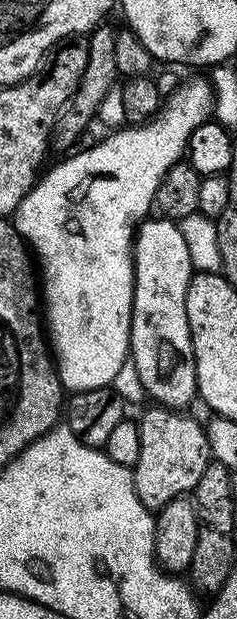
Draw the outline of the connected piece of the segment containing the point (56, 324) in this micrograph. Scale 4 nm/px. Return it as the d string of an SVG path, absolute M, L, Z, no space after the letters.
M194 77L191 81L186 81L174 94L165 98L164 104L157 117L152 121L147 121L145 125L130 125L129 127L118 127L113 130L111 137L103 139L99 145L94 145L91 149L79 148L67 161L62 161L59 165L51 164L49 168L41 174L40 180L30 194L23 199L16 210L16 228L22 234L23 241L32 250L33 256L42 260L40 265L40 293L44 298L44 321L48 326L48 341L52 346L52 356L58 366L58 378L62 381L63 390L70 393L79 393L89 389L105 389L110 387L116 378L116 373L120 370L120 365L124 363L130 352L130 316L134 306L134 235L139 225L151 216L155 208L154 196L164 179L166 172L172 166L179 164L183 160L186 145L190 141L190 136L198 127L208 120L211 120L214 111L214 86L209 80L202 77Z

